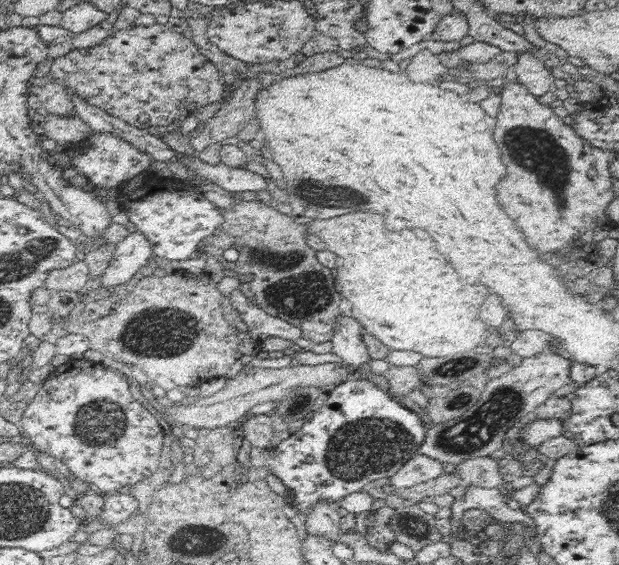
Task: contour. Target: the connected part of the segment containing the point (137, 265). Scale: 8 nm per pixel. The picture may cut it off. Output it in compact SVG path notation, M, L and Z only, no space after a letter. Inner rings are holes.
M136 231L122 242L115 244L116 250L101 279L101 287L118 291L126 288L126 283L146 266L153 255L150 241Z

